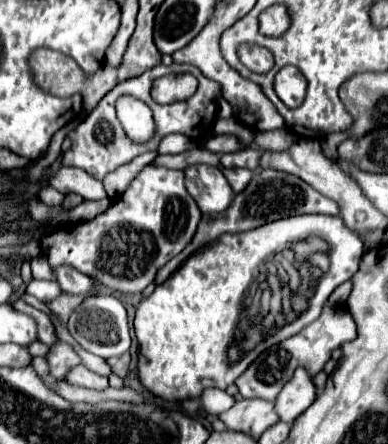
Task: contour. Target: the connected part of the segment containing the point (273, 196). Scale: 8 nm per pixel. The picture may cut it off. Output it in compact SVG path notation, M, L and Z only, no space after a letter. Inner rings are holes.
M257 171L251 179L251 183L245 187L245 191L237 193L237 197L233 197L233 203L229 205L229 209L225 209L219 217L217 215L205 215L199 223L199 229L193 237L193 241L177 255L173 257L165 267L159 269L157 277L155 277L155 283L163 283L173 271L177 271L177 267L191 255L195 253L199 247L215 241L217 237L221 237L223 233L241 233L241 231L249 231L249 229L255 229L255 227L261 227L265 223L271 223L271 221L277 221L277 219L283 219L283 217L291 217L291 215L303 215L303 213L325 213L325 215L339 215L339 205L321 195L319 191L315 191L313 187L309 187L305 181L301 181L299 177L295 175L289 175L289 173L283 173L283 171Z

